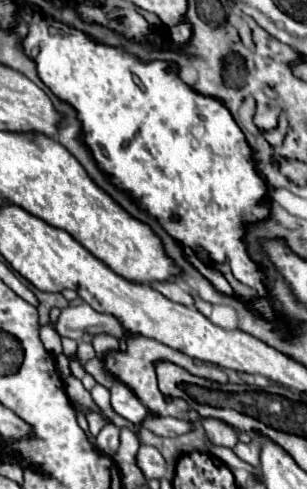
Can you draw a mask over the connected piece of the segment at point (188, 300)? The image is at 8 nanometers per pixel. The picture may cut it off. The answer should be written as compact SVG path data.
M166 280L166 282L152 282L152 288L158 290L160 294L164 294L166 298L170 298L172 302L178 302L178 304L184 304L184 306L192 306L194 300L188 292L184 292L178 282L172 282L172 280Z

